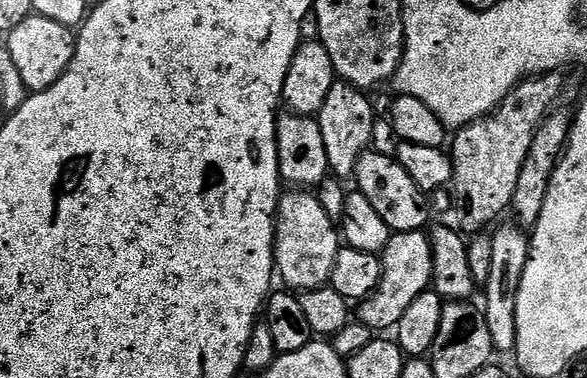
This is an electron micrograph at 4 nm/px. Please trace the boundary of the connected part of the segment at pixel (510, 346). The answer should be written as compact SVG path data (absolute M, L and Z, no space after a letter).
M497 226L491 232L494 254L490 264L490 277L482 287L482 291L484 291L482 307L486 325L490 329L490 340L493 341L495 350L500 353L501 351L512 353L516 349L516 342L518 341L518 317L516 316L518 289L522 281L522 273L526 273L526 261L530 246L529 236L519 226L511 226Z

